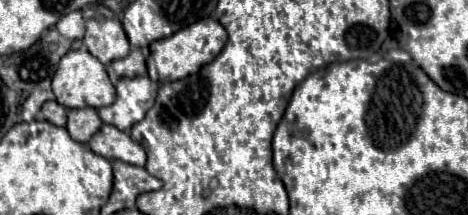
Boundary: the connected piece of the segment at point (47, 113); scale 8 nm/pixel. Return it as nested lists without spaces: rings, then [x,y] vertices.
[[[46,102],[42,106],[42,116],[54,126],[66,126],[66,108],[58,102]]]

